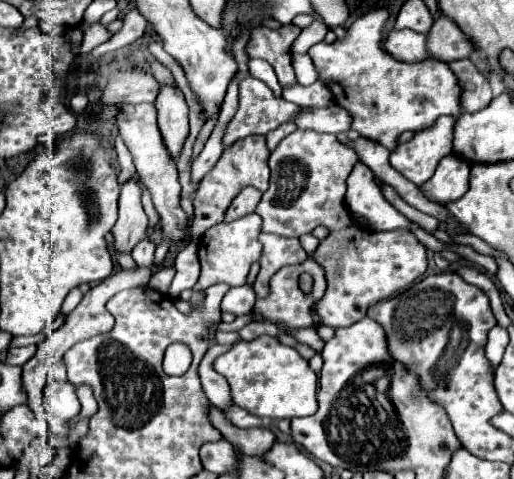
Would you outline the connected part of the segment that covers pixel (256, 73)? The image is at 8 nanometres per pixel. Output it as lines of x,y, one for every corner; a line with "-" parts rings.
251,59
247,63
247,69
249,69
249,75
255,77
255,79
261,79
265,85
269,85
273,89
275,95
281,97
281,85
275,77
275,71
271,69
271,65
267,61
259,61
259,59

